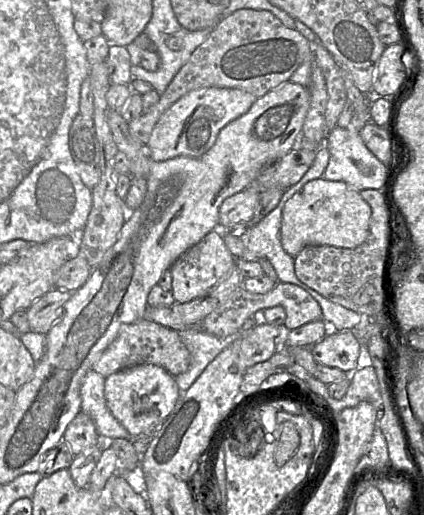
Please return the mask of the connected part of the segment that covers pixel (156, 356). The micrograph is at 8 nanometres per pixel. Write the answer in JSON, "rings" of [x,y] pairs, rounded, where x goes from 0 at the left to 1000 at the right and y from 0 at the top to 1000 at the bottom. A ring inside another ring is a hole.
{"rings":[[[333,619],[283,635],[274,656],[219,707],[217,717],[250,734],[283,718],[337,707],[377,711],[413,732],[446,717],[450,691],[420,643],[349,619]]]}

